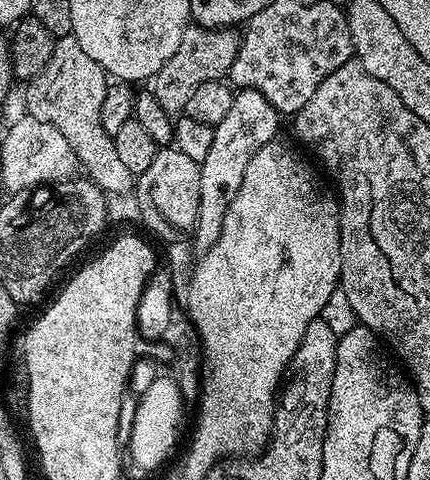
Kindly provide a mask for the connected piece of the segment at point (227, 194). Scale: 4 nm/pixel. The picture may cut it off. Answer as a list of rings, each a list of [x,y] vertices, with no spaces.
[[[239,90],[235,95],[225,120],[215,126],[213,145],[210,146],[205,160],[199,163],[201,176],[201,192],[197,204],[197,220],[193,237],[199,245],[198,249],[209,249],[221,236],[221,224],[225,224],[225,212],[229,212],[229,204],[233,204],[233,196],[237,196],[237,188],[241,188],[241,176],[245,176],[245,168],[249,168],[249,160],[265,148],[265,144],[276,141],[281,115],[278,110],[261,96],[256,90]]]

